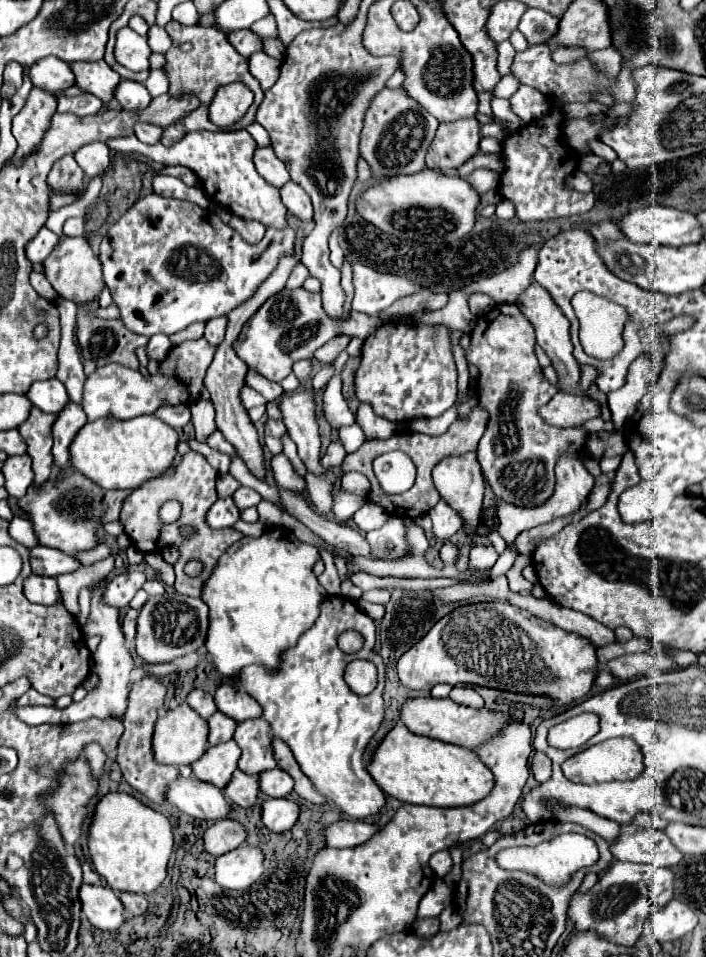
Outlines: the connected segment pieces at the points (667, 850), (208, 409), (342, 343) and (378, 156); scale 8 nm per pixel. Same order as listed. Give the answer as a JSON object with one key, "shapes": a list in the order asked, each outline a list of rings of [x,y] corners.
{"shapes":[[[[643,828],[635,834],[619,836],[619,840],[611,844],[611,854],[615,860],[645,862],[663,868],[671,868],[683,858],[683,854],[667,838],[667,834],[653,828]]],[[[195,400],[189,404],[193,414],[193,426],[195,426],[195,438],[199,442],[205,442],[205,436],[215,432],[215,408],[211,400]]],[[[337,336],[337,338],[329,340],[321,350],[317,350],[315,358],[321,360],[321,362],[325,362],[325,364],[327,364],[327,362],[333,362],[333,360],[347,348],[349,340],[351,340],[351,336]]],[[[383,88],[373,102],[369,102],[369,110],[365,110],[365,122],[361,132],[359,150],[367,160],[373,180],[393,178],[397,174],[417,174],[425,168],[425,152],[435,138],[439,122],[429,112],[425,112],[417,102],[407,98],[401,88],[389,90]]]]}

